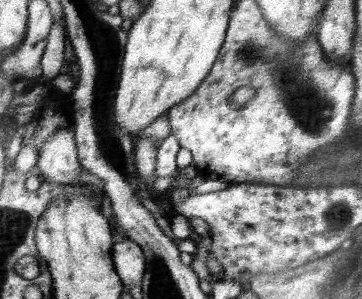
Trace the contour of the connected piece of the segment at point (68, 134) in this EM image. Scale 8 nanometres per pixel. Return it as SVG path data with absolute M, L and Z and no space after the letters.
M58 128L45 145L39 149L36 166L51 182L74 185L76 182L104 187L104 180L92 173L86 173L77 159L77 146L73 128Z

